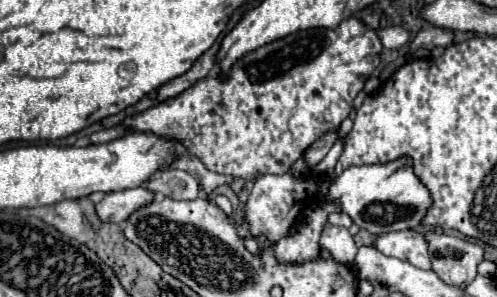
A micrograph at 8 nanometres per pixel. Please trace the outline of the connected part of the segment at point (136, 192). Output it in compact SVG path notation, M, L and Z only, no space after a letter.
M146 187L136 189L124 189L120 193L108 193L98 205L96 213L106 223L122 223L126 221L136 209L152 203L156 195L148 191Z

